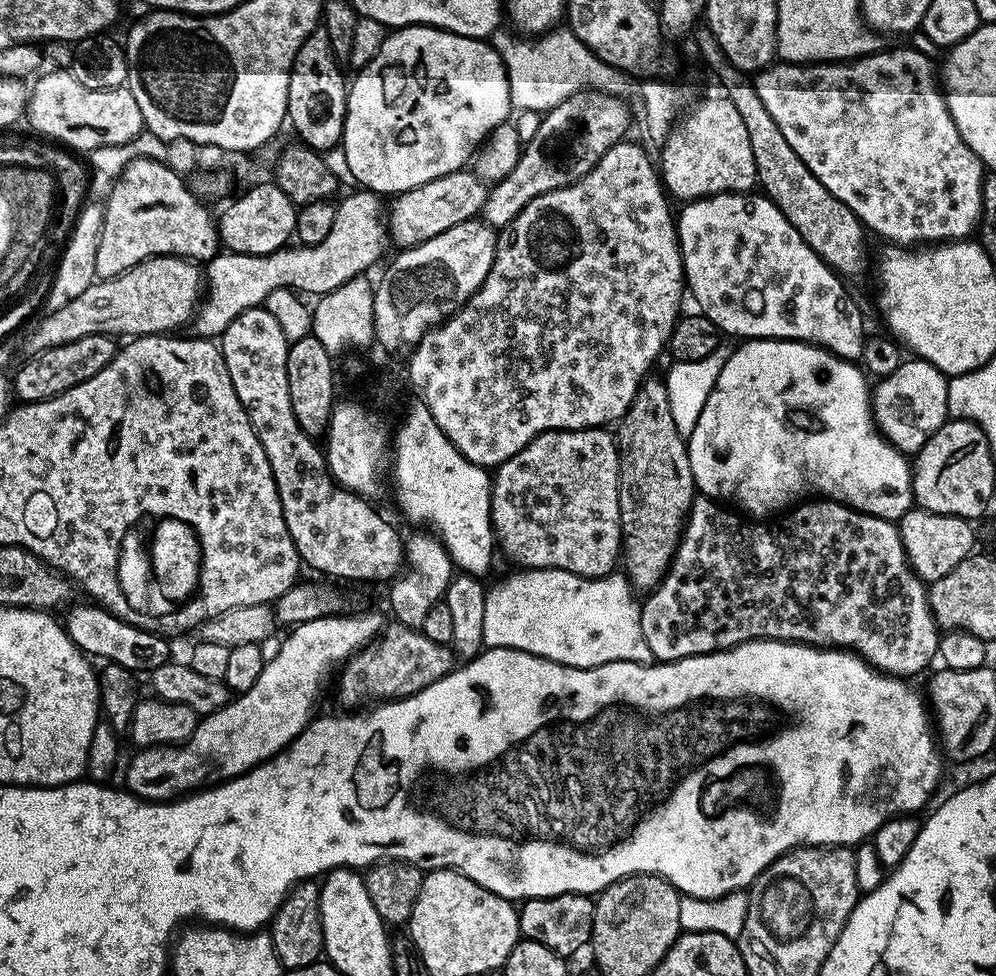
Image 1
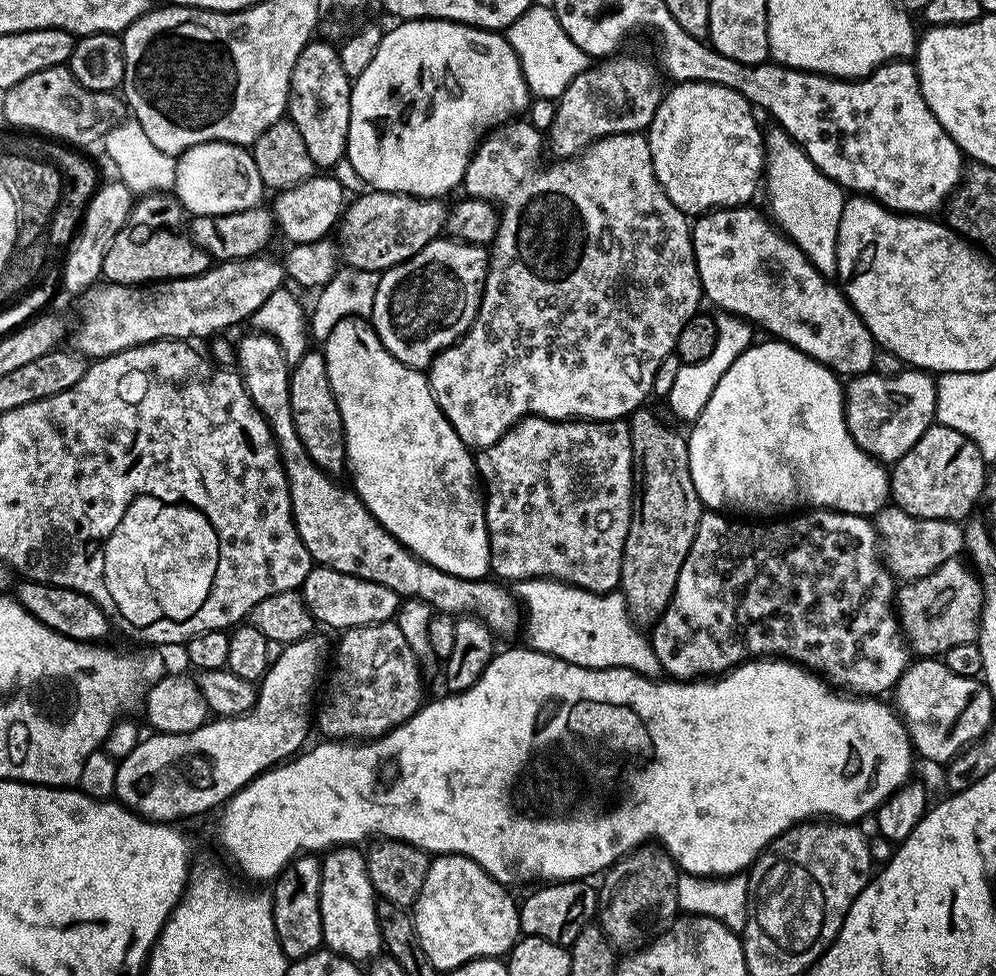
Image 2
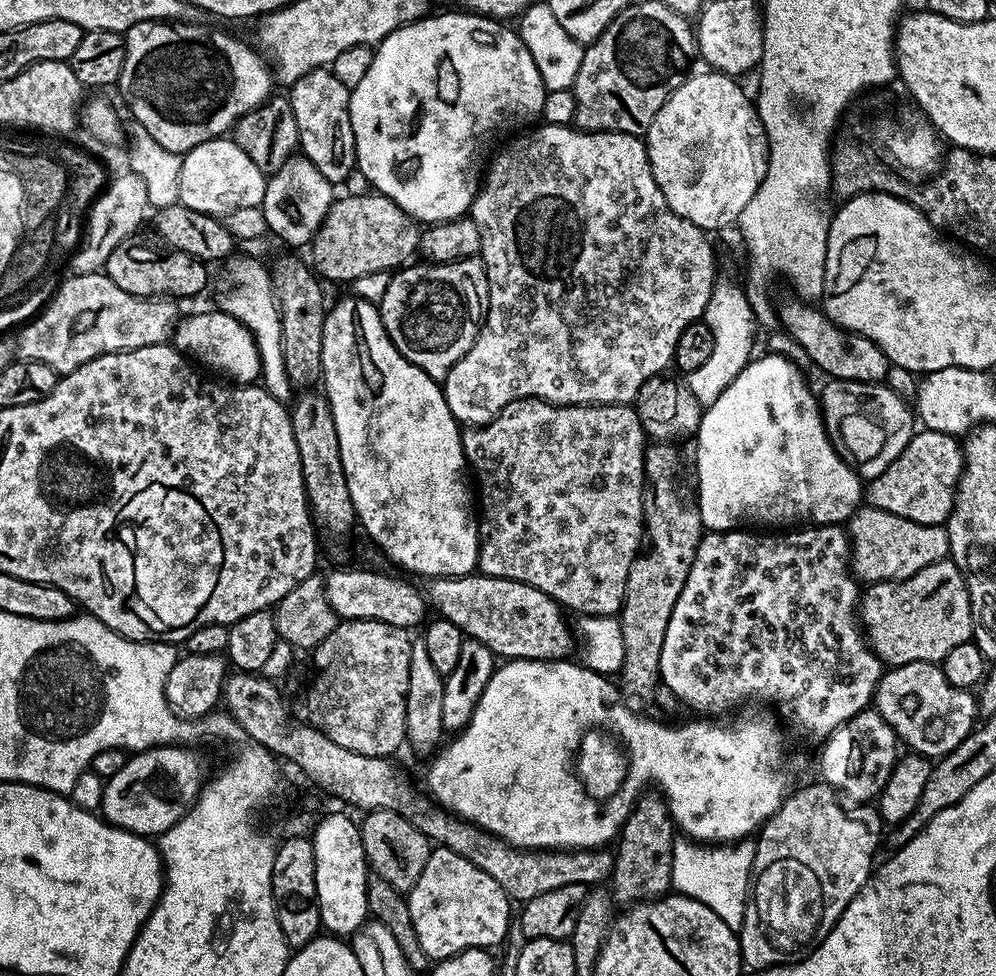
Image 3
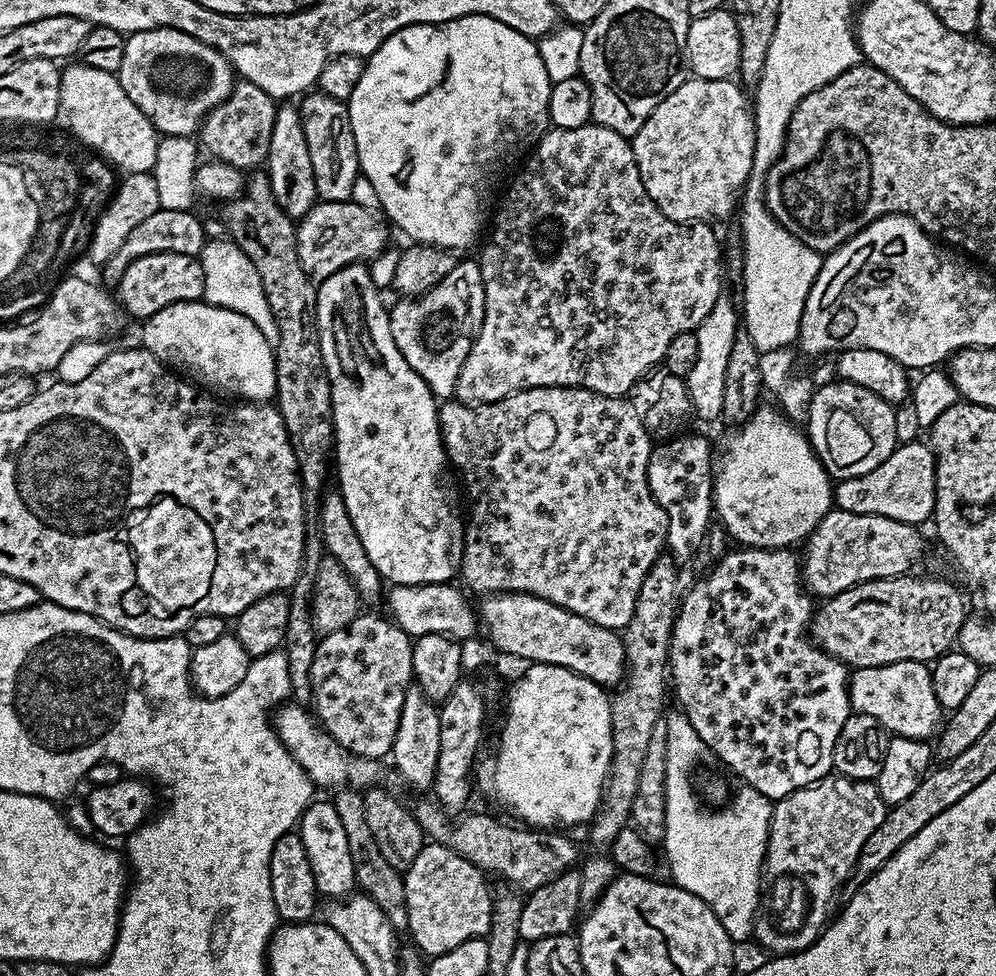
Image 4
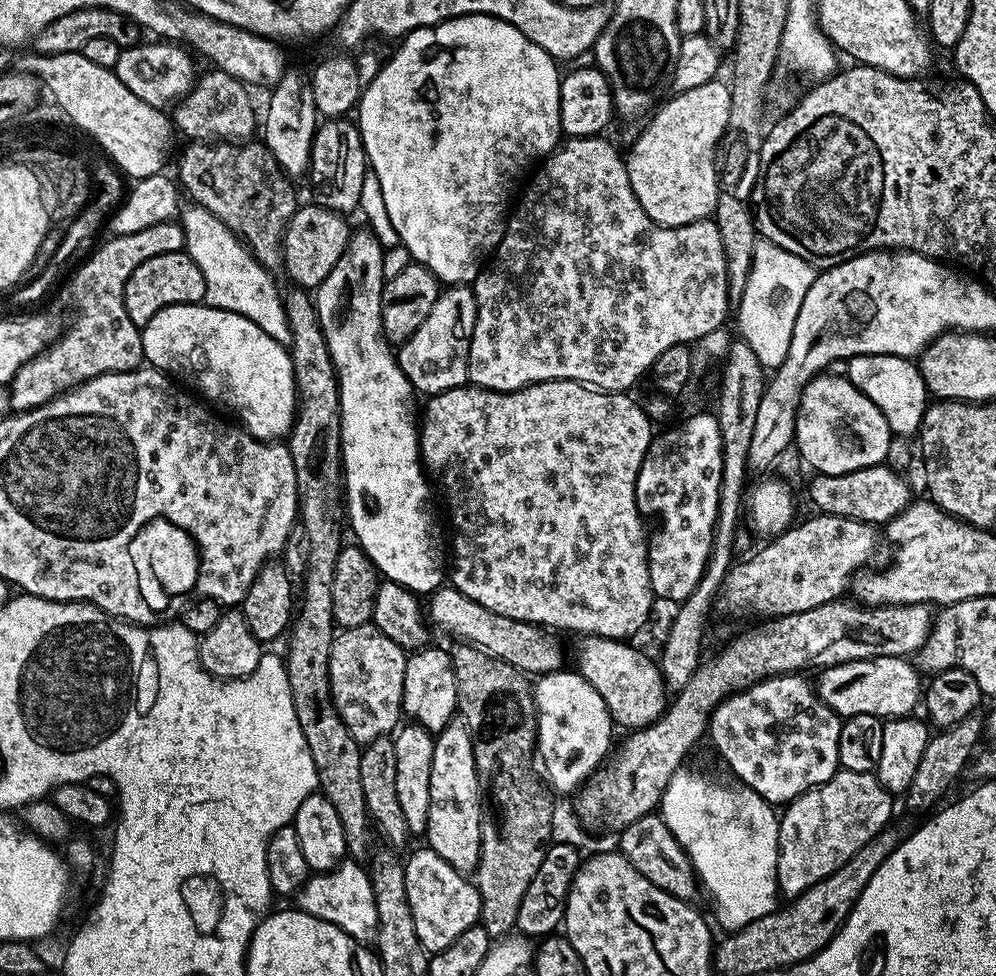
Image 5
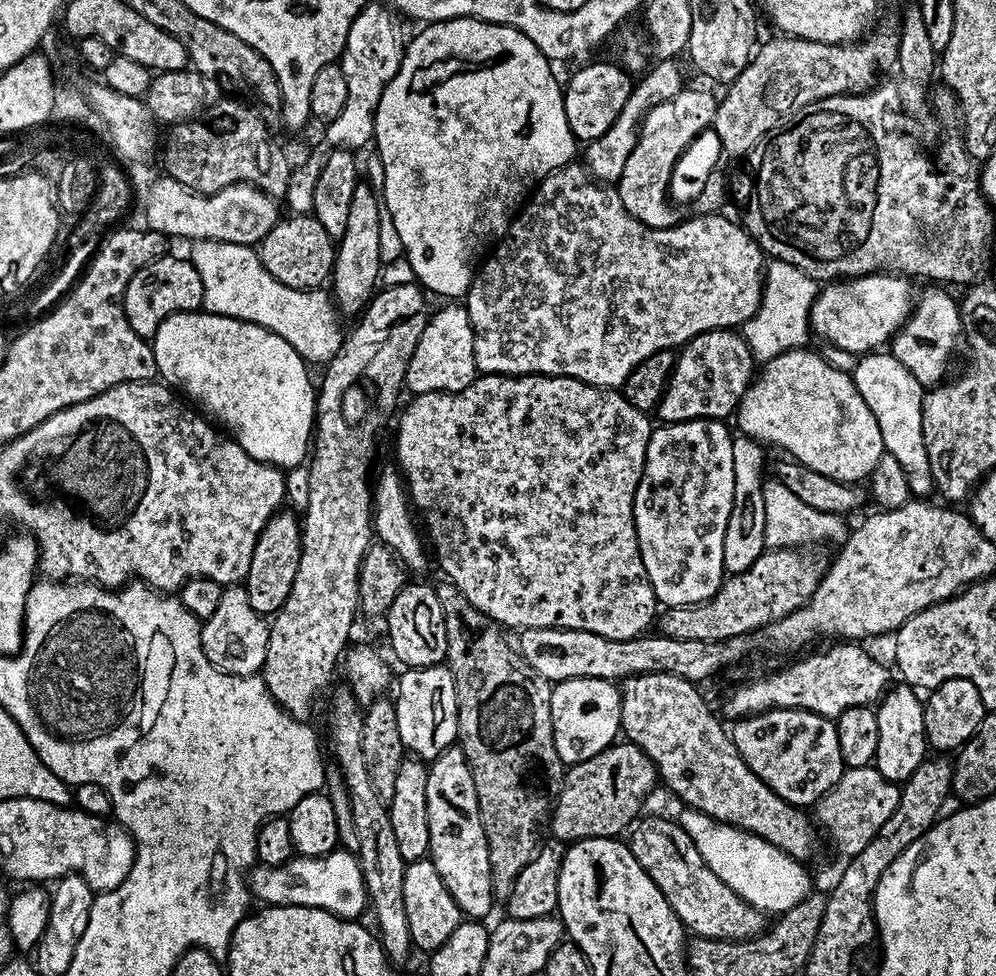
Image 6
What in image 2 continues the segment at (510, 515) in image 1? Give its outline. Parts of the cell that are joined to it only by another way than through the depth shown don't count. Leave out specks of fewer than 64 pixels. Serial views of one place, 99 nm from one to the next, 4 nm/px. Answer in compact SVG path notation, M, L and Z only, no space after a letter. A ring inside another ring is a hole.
M525 416L494 446L477 451L474 459L476 471L482 481L483 491L486 493L484 517L488 527L488 541L492 555L490 572L493 577L504 582L547 577L549 580L560 580L564 584L572 584L584 591L596 593L615 592L619 589L622 554L626 546L626 534L630 530L632 497L634 495L632 439L630 438L628 424L624 420L547 420L541 416Z

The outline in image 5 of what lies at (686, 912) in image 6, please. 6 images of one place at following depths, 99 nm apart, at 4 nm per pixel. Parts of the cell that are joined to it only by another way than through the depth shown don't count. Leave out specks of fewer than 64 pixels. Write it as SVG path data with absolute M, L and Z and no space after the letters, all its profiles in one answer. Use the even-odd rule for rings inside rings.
M659 814L643 816L638 818L630 826L626 826L624 831L619 833L619 851L624 853L624 857L654 886L666 890L674 898L679 900L695 901L696 888L698 892L698 877L692 869L692 861L688 859L688 853L684 847L670 834L670 830L664 825L664 818Z

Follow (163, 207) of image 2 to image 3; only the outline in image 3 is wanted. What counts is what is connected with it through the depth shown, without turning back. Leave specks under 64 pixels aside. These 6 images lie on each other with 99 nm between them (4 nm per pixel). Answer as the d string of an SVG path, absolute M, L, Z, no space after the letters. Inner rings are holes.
M123 240L110 254L105 262L103 271L126 294L135 296L196 296L208 284L209 265L197 256L179 252L177 248L169 248L163 240Z

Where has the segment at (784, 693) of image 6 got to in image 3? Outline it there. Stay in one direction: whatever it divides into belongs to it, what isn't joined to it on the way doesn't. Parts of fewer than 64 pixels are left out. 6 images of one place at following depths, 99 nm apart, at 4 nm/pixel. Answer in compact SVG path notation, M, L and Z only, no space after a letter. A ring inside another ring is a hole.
M910 662L889 667L876 683L875 711L896 732L901 741L909 744L913 753L939 758L954 751L978 724L978 700L967 688L955 688L946 682L946 674L939 663Z

